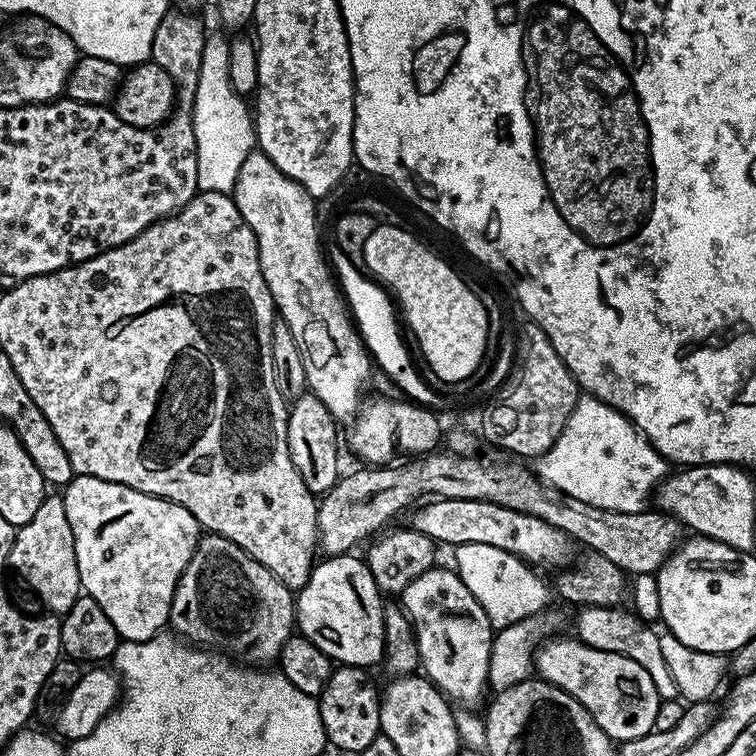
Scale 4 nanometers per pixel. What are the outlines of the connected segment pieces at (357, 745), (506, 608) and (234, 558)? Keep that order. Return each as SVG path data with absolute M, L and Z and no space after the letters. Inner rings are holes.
M336 666L332 677L319 694L319 714L322 715L323 729L329 743L346 752L361 754L380 731L380 699L378 688L372 681L373 673L367 668Z
M458 544L455 545L454 552L456 552L454 570L462 578L466 590L470 590L470 594L474 594L474 598L478 598L478 606L482 606L482 610L486 610L486 614L492 619L493 629L499 630L508 627L511 624L518 623L519 620L536 616L545 611L546 608L544 607L548 604L548 592L550 596L549 585L547 588L547 586L532 573L535 571L533 571L525 561L519 560L517 556L510 554L506 550L498 550L498 546Z
M204 534L201 535L198 546L174 590L168 624L175 635L193 646L211 646L216 650L226 650L227 655L237 661L260 666L263 665L263 660L275 661L284 643L294 634L296 628L294 592L277 576L270 574L270 570L266 570L262 562L250 558L246 550L234 546L230 538Z

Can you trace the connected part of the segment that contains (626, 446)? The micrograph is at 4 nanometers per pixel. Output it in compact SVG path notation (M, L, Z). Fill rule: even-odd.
M587 394L581 395L574 406L558 442L535 464L536 475L552 488L590 502L590 506L619 512L645 511L661 480L670 472L669 461L628 417Z

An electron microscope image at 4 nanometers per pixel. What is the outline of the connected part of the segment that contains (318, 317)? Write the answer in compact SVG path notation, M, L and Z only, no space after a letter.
M259 150L252 151L246 162L242 162L242 170L238 170L234 199L242 218L256 235L262 274L272 295L272 303L278 309L279 319L290 326L290 334L294 334L294 342L298 342L298 350L302 350L302 366L306 366L308 391L322 401L337 422L351 421L360 411L360 391L367 386L372 368L374 372L374 364L359 331L354 327L349 306L322 251L322 232L320 236L316 229L317 201L302 185L282 174L282 170L278 170L278 166L270 162L265 152Z

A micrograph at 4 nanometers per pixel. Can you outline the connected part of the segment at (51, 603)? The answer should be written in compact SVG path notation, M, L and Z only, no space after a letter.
M45 495L42 506L38 506L34 518L16 528L16 537L12 539L12 549L8 555L8 568L16 571L32 587L33 594L48 607L45 609L49 613L63 614L70 610L70 606L74 606L74 602L82 594L82 589L78 574L78 558L74 558L74 533L70 531L70 521L66 519L66 502L63 495Z

